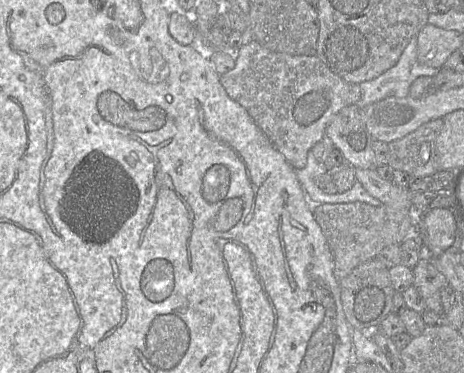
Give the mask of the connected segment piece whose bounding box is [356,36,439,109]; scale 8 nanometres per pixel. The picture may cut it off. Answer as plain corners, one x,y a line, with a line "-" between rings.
415,36
406,46
395,66
377,78
359,84
361,98
356,104
361,109
387,97
407,97
410,86
416,78
437,75
439,69
419,63
416,43

